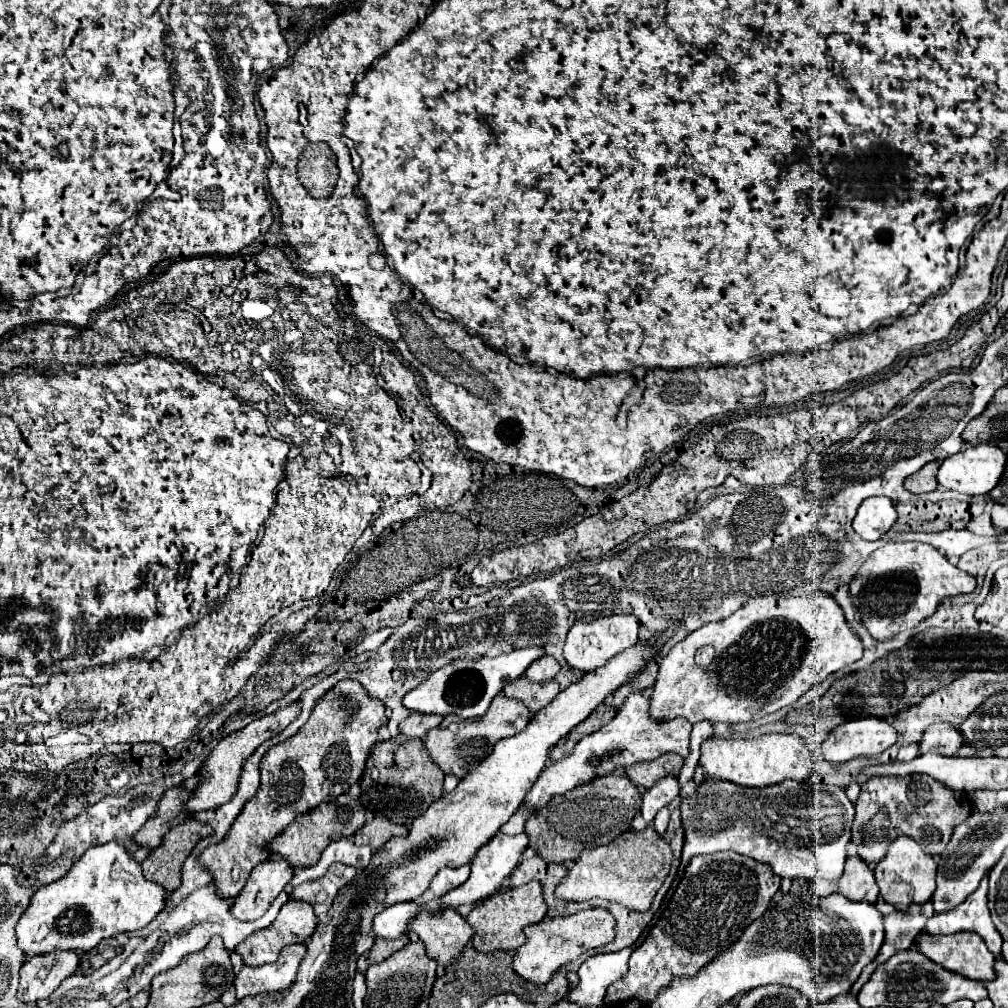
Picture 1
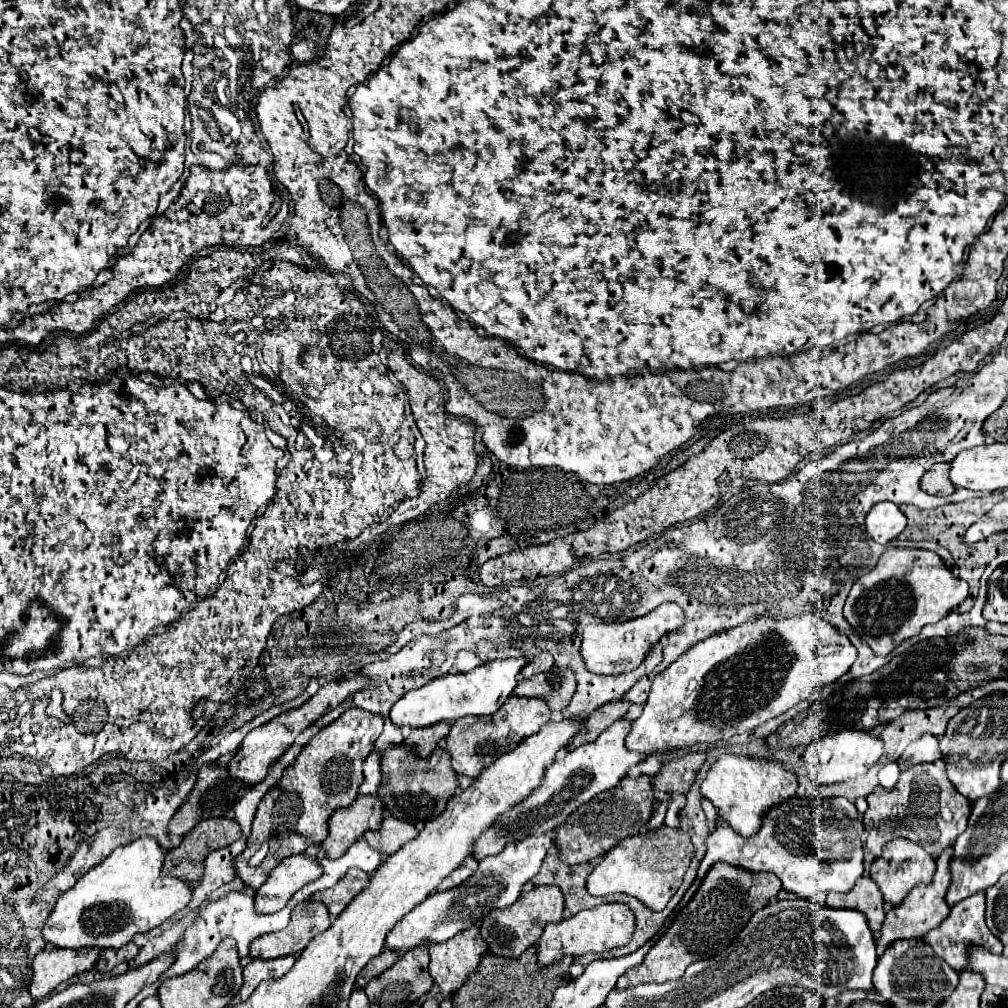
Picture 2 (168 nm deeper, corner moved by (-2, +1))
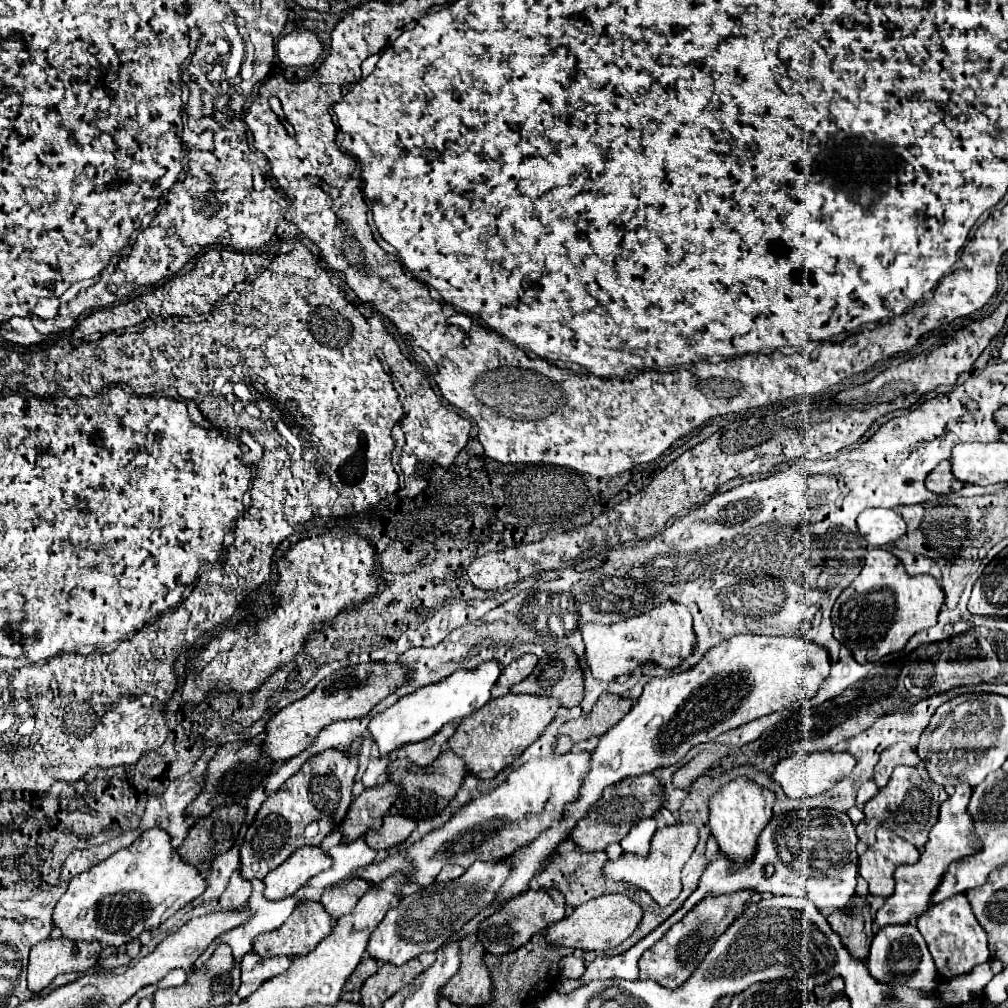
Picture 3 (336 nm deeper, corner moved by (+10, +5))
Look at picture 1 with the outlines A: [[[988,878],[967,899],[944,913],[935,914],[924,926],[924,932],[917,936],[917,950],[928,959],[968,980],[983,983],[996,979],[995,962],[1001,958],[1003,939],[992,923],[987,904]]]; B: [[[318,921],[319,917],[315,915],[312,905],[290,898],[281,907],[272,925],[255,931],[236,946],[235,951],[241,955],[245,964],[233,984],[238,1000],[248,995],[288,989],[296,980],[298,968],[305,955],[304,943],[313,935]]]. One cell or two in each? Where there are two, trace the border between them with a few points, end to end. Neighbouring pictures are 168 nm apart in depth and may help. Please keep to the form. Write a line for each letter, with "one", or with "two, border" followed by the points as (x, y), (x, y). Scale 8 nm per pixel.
A: two, border (923, 934), (942, 935), (958, 931), (972, 931), (984, 941), (987, 948), (997, 957)
B: two, border (303, 944), (288, 944), (272, 962), (259, 966), (245, 966)

